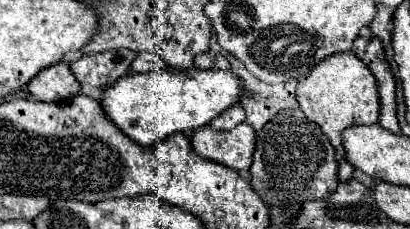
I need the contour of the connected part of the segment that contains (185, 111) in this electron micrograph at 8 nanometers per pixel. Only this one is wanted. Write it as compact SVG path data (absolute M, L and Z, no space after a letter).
M162 70L162 72L146 72L146 74L126 74L116 82L116 86L108 86L102 100L104 112L126 136L136 140L140 146L152 146L152 142L160 142L174 132L190 132L194 128L202 128L210 124L224 110L242 104L242 100L250 94L240 84L236 74L218 72L218 70Z

